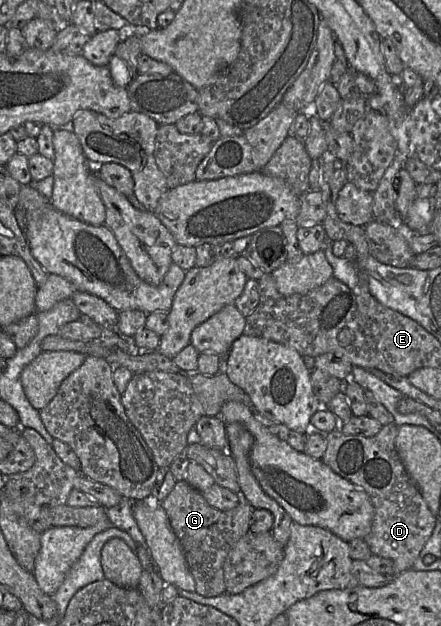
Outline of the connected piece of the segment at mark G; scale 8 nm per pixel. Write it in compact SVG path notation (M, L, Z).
M185 480L177 481L160 505L166 511L170 526L181 544L195 580L195 592L204 597L224 594L226 557L234 544L249 531L254 508L248 502L241 502L231 510L218 510L206 502L203 493L190 486Z

